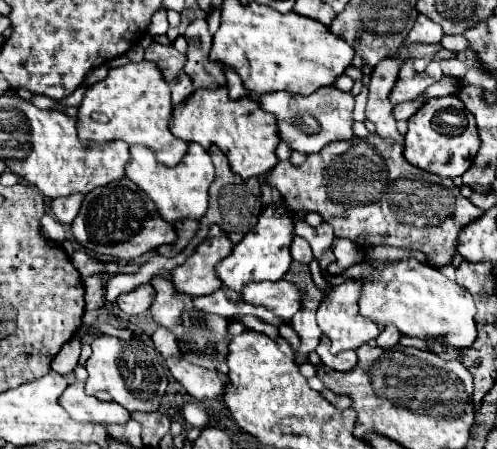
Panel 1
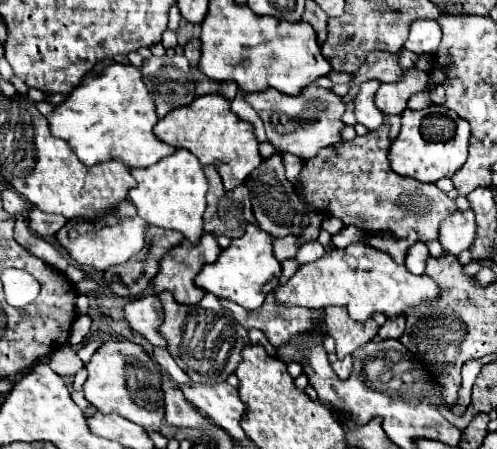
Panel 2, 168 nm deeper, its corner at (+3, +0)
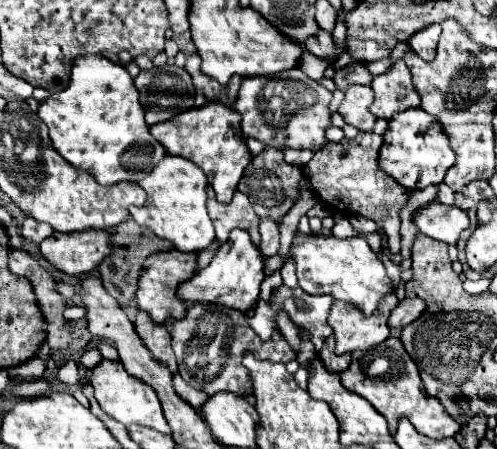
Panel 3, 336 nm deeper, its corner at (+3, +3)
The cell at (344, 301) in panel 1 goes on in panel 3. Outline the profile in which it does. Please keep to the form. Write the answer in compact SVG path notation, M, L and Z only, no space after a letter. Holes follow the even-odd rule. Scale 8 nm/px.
M386 294L374 314L366 316L358 308L336 300L328 318L328 324L332 326L336 336L336 354L370 350L372 346L384 342L390 336L388 316L396 304L396 294Z

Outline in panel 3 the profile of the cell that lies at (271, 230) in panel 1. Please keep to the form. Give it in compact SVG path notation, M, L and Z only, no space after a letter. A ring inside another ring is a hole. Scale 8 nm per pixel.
M232 230L230 238L226 244L222 244L212 258L212 262L196 272L190 280L178 286L176 296L190 308L196 302L200 304L220 304L226 308L240 310L244 316L252 316L256 302L258 302L258 292L260 284L264 280L264 264L262 264L262 254L260 250L252 244L250 234L244 230Z

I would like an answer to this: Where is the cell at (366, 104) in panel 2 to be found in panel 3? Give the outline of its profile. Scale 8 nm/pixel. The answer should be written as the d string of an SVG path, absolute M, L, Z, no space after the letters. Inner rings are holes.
M350 86L344 94L346 94L344 102L338 108L344 122L362 132L372 132L374 122L376 122L376 118L368 110L374 98L372 88L370 86Z

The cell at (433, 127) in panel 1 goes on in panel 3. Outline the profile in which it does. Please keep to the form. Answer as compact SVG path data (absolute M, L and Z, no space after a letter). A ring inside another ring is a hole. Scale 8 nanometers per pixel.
M410 108L394 114L382 140L384 142L378 154L378 166L406 190L420 190L430 184L440 184L448 168L456 162L456 154L452 154L450 142L444 136L440 124L422 108Z

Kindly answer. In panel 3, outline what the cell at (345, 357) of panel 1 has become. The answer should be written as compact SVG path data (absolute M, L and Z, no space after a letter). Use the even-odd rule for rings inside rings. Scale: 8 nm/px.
M334 336L326 338L326 342L324 342L322 350L320 350L320 358L322 358L328 372L344 372L352 362L350 354L342 354L342 356L334 354Z

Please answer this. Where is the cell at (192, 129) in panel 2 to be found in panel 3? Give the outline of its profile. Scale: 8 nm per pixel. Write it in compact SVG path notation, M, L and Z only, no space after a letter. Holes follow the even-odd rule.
M210 102L202 108L180 112L168 122L150 126L150 134L164 146L166 154L182 156L194 162L198 168L202 168L204 174L208 176L210 186L216 192L218 202L228 204L232 200L236 184L240 182L248 162L252 160L246 140L240 134L240 116L232 108L220 106L218 102Z

